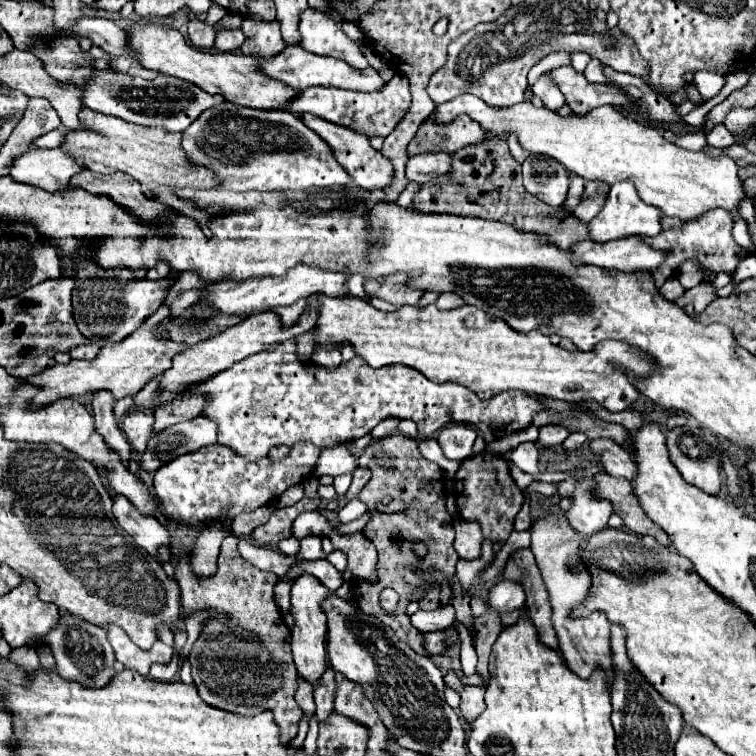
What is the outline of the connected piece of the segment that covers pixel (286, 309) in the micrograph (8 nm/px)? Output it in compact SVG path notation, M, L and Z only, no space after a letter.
M299 300L299 302L291 304L291 306L279 306L279 308L275 308L273 312L277 312L277 314L281 316L281 322L283 322L283 324L291 326L291 324L297 322L297 318L299 318L299 314L305 310L305 306L307 306L307 300Z

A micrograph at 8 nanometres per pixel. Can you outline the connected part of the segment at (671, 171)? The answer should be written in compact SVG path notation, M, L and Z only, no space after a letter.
M463 94L445 104L437 104L429 118L443 126L461 114L467 114L471 120L479 122L489 138L505 138L515 134L527 152L551 156L585 180L603 180L609 184L633 180L645 204L653 204L665 216L677 216L683 222L691 222L703 212L715 208L723 208L739 218L739 206L747 198L745 184L737 174L739 166L733 158L709 158L703 152L677 148L655 128L627 118L613 106L599 106L583 116L559 116L547 108L535 108L531 102L495 108L477 96Z

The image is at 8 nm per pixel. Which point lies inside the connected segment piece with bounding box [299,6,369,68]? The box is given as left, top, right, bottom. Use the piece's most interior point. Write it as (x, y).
(319, 33)

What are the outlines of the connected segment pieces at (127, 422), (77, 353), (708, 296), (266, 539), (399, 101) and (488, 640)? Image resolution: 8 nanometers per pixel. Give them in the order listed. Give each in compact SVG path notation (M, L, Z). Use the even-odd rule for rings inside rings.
M127 412L121 420L121 430L137 452L143 452L143 448L147 446L147 440L151 438L151 428L153 414L149 412Z
M89 342L89 344L81 344L81 346L75 346L69 350L72 359L80 360L92 360L97 356L99 352L99 346L95 342Z
M701 282L701 284L697 284L695 288L689 288L683 298L685 298L685 304L693 304L695 312L699 314L699 312L705 310L705 306L707 306L709 302L715 300L715 296L717 296L715 292L717 292L717 290L715 290L713 284Z
M303 498L301 502L297 502L295 506L291 508L285 508L285 510L277 510L271 520L259 528L255 528L253 532L253 538L257 544L265 544L265 546L275 546L281 538L287 538L291 536L291 524L293 520L301 514L301 512L307 512L307 510L317 510L319 506L319 498ZM279 514L279 518L275 518Z
M395 74L381 90L367 92L367 94L351 92L351 90L335 90L335 88L307 88L307 92L299 92L291 102L287 102L287 110L295 114L311 112L335 124L343 124L359 132L369 132L369 136L375 134L387 136L395 128L395 124L403 118L409 104L411 104L409 80L403 74Z
M485 612L483 616L473 618L473 624L477 628L477 642L473 644L479 656L479 664L477 664L477 672L483 676L483 684L487 684L487 664L489 664L489 654L491 654L491 646L497 640L499 632L501 632L501 622L499 616L495 616L495 612Z

